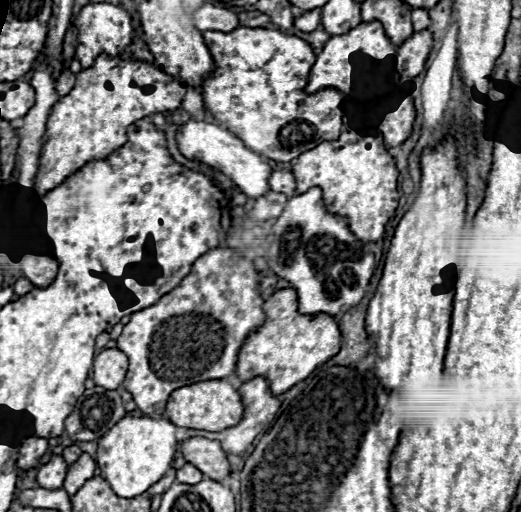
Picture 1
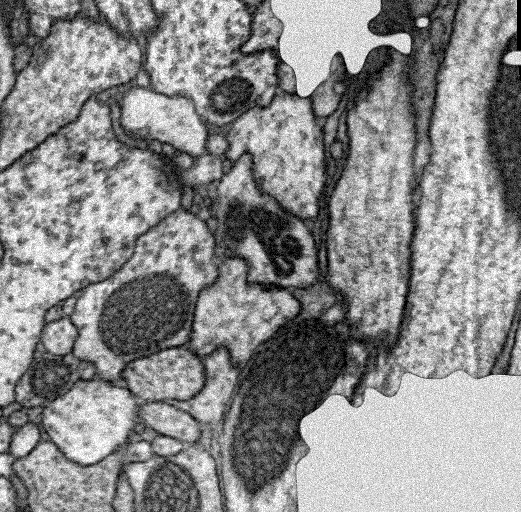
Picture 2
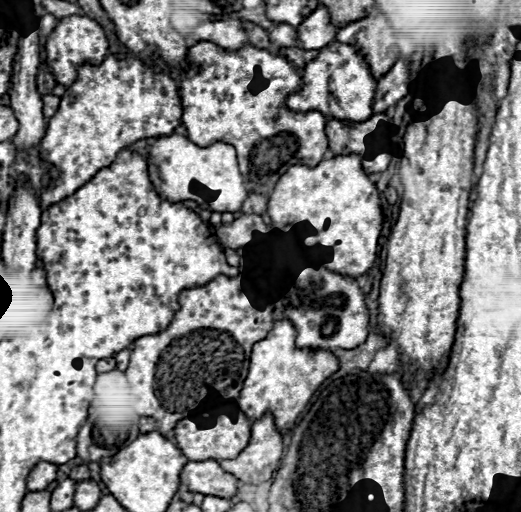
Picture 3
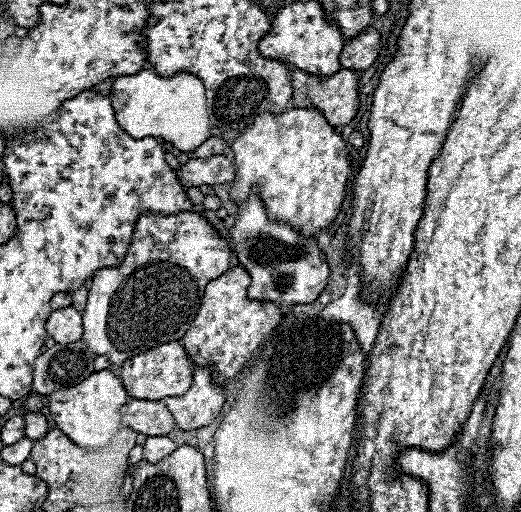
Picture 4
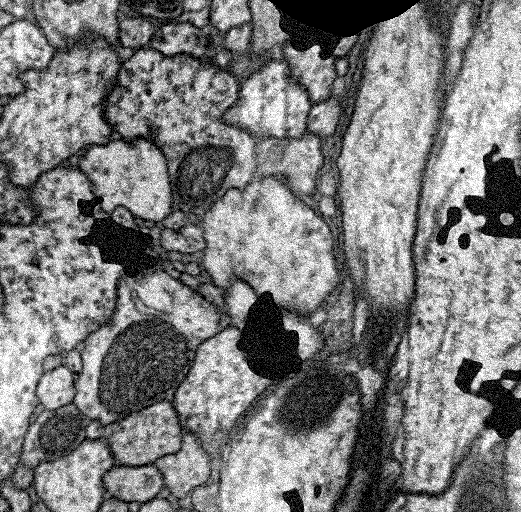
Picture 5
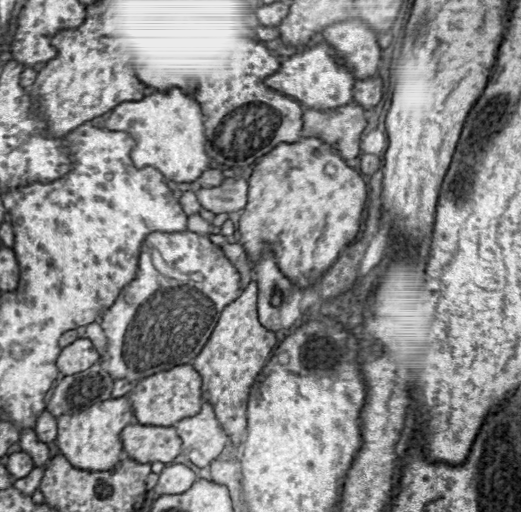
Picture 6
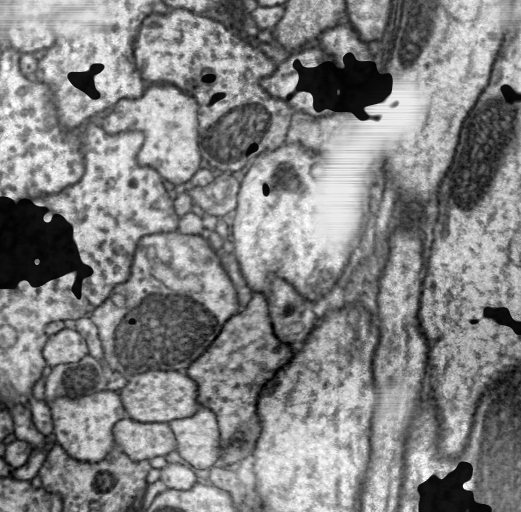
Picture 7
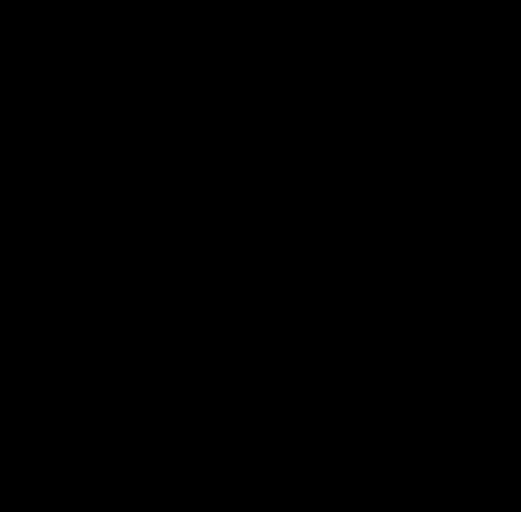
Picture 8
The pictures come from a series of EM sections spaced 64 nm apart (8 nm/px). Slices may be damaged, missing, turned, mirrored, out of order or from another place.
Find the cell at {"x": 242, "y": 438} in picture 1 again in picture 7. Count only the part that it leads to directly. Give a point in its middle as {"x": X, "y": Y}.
{"x": 199, "y": 440}

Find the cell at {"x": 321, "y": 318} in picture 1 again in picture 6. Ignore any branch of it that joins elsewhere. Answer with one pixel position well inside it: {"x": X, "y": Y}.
{"x": 239, "y": 349}

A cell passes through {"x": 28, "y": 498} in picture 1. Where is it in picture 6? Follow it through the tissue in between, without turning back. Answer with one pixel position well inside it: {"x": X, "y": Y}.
{"x": 29, "y": 486}

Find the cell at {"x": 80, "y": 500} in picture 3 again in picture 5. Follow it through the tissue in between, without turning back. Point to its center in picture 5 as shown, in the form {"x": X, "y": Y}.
{"x": 20, "y": 502}

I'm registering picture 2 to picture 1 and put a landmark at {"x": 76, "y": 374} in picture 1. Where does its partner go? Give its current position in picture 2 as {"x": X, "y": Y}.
{"x": 25, "y": 346}

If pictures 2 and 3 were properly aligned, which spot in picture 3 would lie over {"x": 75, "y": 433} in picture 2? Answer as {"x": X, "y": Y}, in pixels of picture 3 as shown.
{"x": 136, "y": 491}

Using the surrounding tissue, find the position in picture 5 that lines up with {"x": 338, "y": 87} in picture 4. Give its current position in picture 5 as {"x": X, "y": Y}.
{"x": 306, "y": 148}

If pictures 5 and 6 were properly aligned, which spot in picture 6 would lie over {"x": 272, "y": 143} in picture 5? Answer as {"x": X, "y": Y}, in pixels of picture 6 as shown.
{"x": 321, "y": 107}

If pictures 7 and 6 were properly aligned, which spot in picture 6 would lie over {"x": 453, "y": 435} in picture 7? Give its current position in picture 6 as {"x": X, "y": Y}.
{"x": 451, "y": 435}

